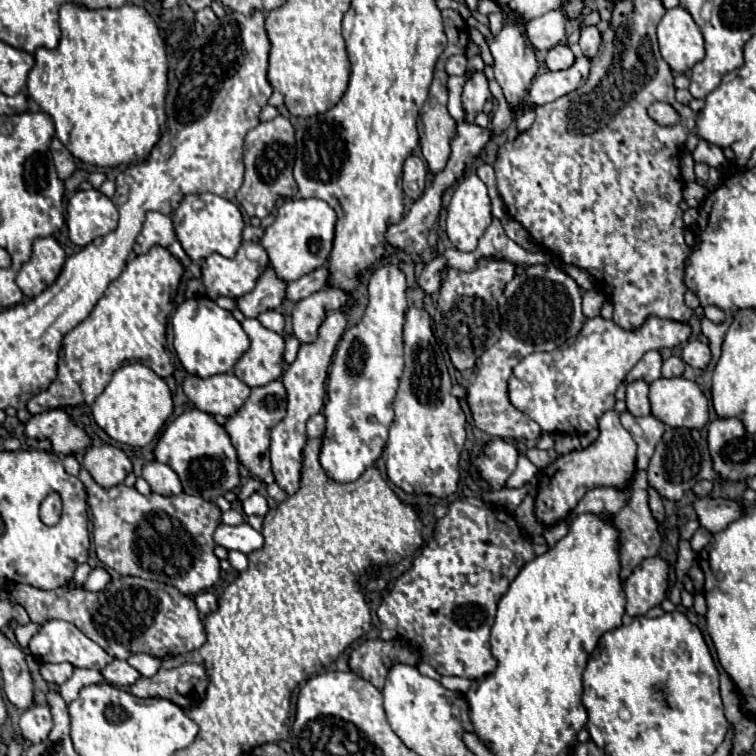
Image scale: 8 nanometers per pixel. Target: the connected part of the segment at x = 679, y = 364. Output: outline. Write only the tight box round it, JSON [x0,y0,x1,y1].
[662,356,684,378]

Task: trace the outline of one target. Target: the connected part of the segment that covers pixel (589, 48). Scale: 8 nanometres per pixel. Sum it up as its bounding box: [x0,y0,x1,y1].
[578,26,602,58]

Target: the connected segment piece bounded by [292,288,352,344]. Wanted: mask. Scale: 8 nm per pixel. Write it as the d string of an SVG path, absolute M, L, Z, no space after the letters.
M328 288L328 290L320 290L304 300L300 300L294 310L292 310L292 326L294 326L294 336L302 342L314 342L318 328L324 320L326 310L336 310L344 304L352 304L350 296L344 294L342 290L336 288Z

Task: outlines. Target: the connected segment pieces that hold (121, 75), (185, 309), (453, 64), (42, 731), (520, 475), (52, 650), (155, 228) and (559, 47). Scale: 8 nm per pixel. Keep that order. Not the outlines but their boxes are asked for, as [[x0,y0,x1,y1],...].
[[28,2,168,166],[170,296,250,378],[446,54,466,76],[20,706,52,744],[506,456,538,488],[28,620,114,670],[134,212,174,254],[546,44,574,70]]

